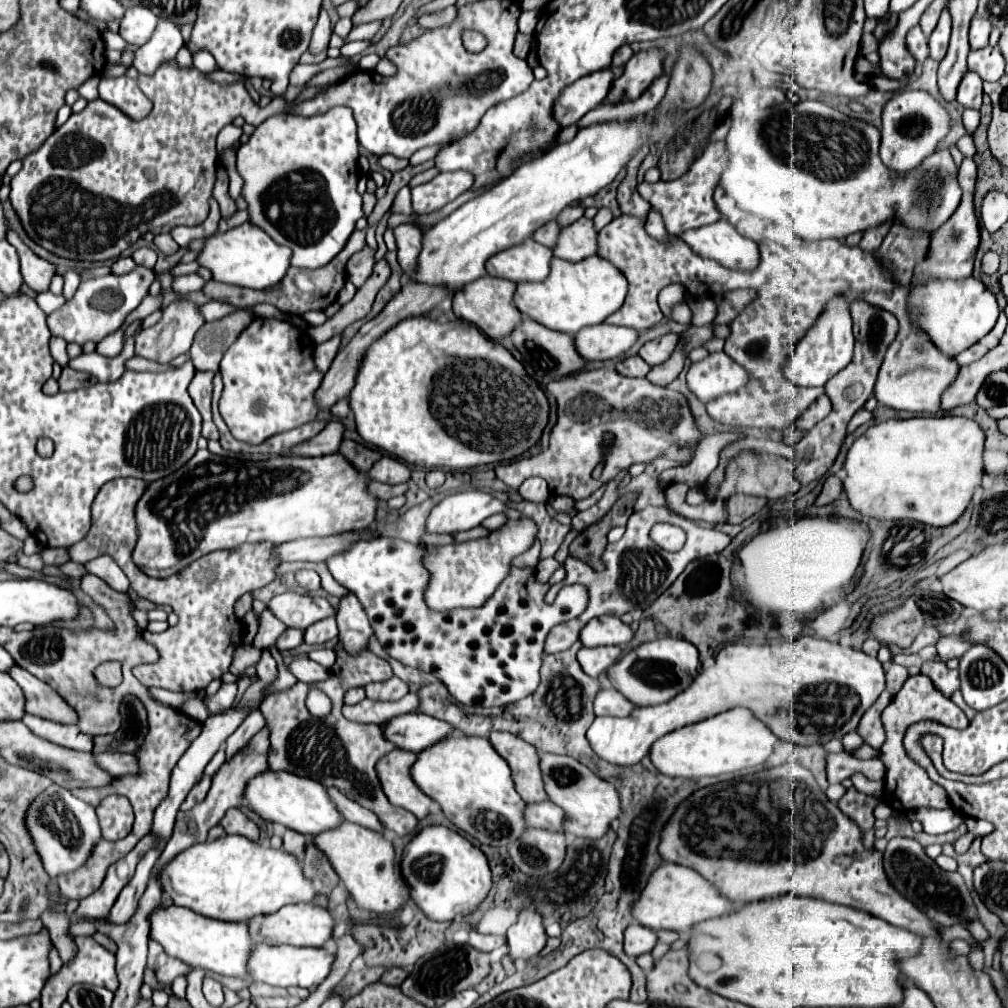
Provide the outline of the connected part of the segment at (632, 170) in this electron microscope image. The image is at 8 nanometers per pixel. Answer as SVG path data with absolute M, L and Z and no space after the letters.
M648 147L646 151L640 151L638 157L630 159L630 163L626 165L626 177L624 181L620 183L618 187L618 207L622 211L622 215L630 215L630 217L638 217L638 219L646 219L648 217L648 211L650 211L650 205L638 195L636 191L636 175L638 175L638 167L642 163L642 159L648 155Z

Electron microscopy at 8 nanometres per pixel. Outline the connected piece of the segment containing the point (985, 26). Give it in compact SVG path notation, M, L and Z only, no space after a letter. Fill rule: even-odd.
M976 15L976 17L972 19L972 25L970 25L970 47L972 47L972 49L982 49L982 47L986 47L986 45L988 45L990 31L992 31L990 21Z

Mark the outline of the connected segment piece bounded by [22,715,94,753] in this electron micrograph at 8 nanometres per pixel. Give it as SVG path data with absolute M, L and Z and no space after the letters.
M24 715L22 721L34 735L38 735L50 743L56 743L56 745L62 745L62 747L68 747L74 751L88 751L88 753L94 747L94 743L92 743L94 737L78 731L76 725L60 725L60 723L52 723L52 721L34 717L34 715Z

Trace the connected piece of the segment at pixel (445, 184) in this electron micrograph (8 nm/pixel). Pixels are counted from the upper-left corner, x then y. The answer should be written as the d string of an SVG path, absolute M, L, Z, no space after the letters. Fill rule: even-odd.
M448 171L436 175L432 181L412 187L412 207L416 213L432 213L442 209L448 201L472 187L472 173L468 171Z

